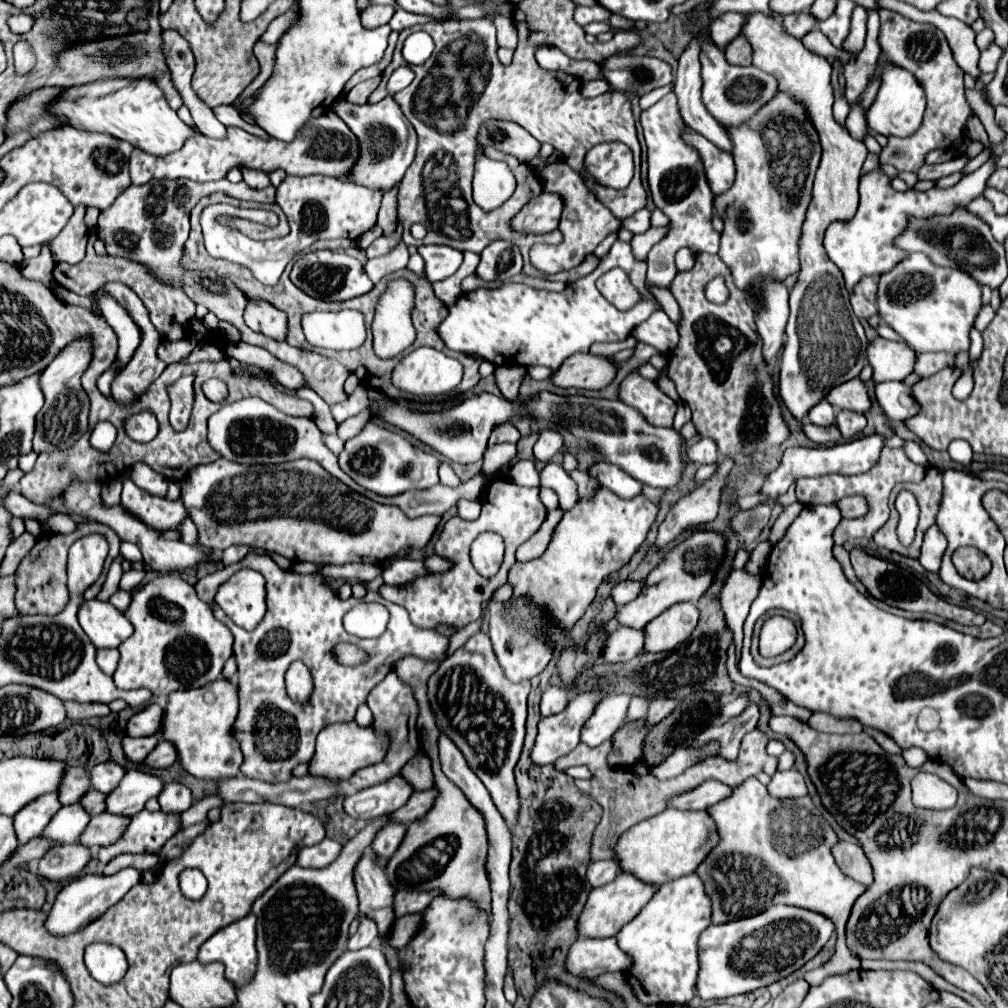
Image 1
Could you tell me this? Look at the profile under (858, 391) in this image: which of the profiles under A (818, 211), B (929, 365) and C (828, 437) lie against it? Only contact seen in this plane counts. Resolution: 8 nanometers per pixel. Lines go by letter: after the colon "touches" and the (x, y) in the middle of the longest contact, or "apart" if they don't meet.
A: touches (840, 384)
B: apart
C: apart

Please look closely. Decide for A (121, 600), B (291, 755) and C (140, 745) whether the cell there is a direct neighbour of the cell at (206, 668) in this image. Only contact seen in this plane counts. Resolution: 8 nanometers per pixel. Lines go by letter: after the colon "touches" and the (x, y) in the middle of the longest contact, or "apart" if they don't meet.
A: touches (130, 601)
B: touches (226, 627)
C: apart

